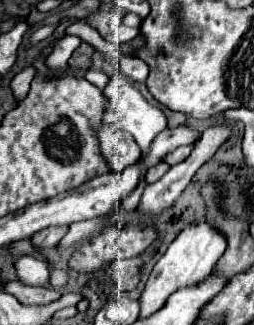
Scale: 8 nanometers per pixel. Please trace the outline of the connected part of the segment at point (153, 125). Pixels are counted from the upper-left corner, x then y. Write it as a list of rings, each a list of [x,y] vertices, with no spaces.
[[[116,73],[110,75],[106,87],[102,89],[102,95],[106,97],[104,115],[102,115],[104,123],[118,123],[124,131],[128,131],[128,133],[136,139],[138,147],[142,149],[142,155],[146,157],[146,155],[148,155],[148,149],[150,149],[150,145],[152,145],[152,141],[154,141],[154,137],[156,137],[160,131],[166,129],[166,117],[164,117],[164,113],[162,113],[158,107],[150,105],[150,103],[142,97],[142,93],[138,91],[138,87],[136,87],[126,75],[116,75]]]

